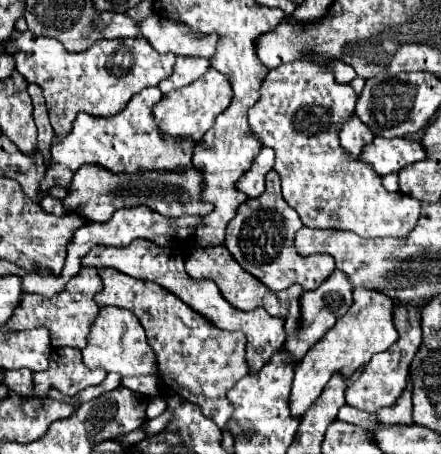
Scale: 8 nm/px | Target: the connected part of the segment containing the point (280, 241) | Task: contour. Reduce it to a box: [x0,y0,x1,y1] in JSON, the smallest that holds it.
[224,171,336,293]

